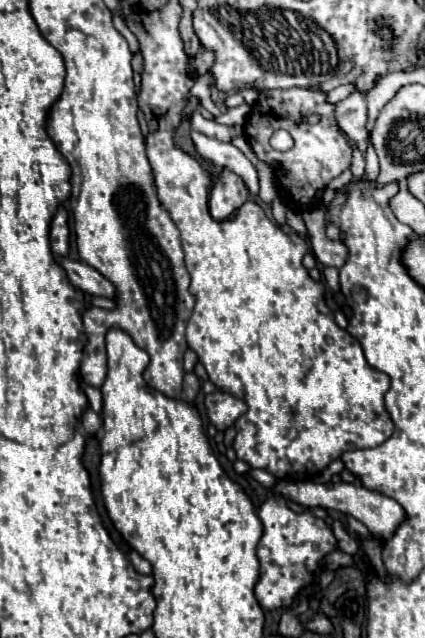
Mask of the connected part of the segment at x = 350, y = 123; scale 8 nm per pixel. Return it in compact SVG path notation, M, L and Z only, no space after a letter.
M354 93L344 101L338 101L334 113L340 129L354 139L362 151L366 151L366 97L362 93Z

